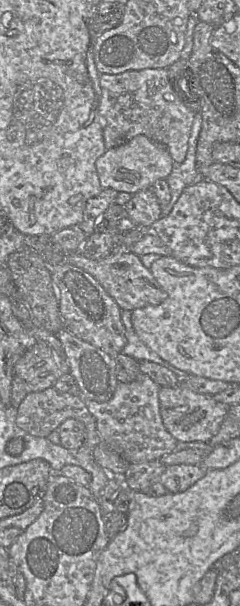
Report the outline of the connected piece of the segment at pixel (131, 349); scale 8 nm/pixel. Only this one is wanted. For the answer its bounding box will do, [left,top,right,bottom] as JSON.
[121,309,191,375]

